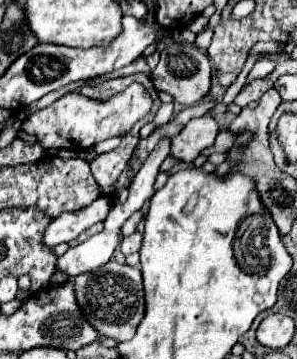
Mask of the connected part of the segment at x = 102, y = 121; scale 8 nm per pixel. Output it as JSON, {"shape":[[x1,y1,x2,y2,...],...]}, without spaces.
{"shape":[[129,84,123,92,115,94,113,98,109,98,105,102,85,98,79,92,69,92,69,94,61,96,57,102,53,102,51,106,31,114,25,120,23,130,27,134,35,134,45,152,61,150,61,148,89,150,101,140,119,136,123,132,127,134,135,126,137,120,141,120,143,116,149,114,149,110,151,110,151,96,147,94,147,90,141,84]]}

